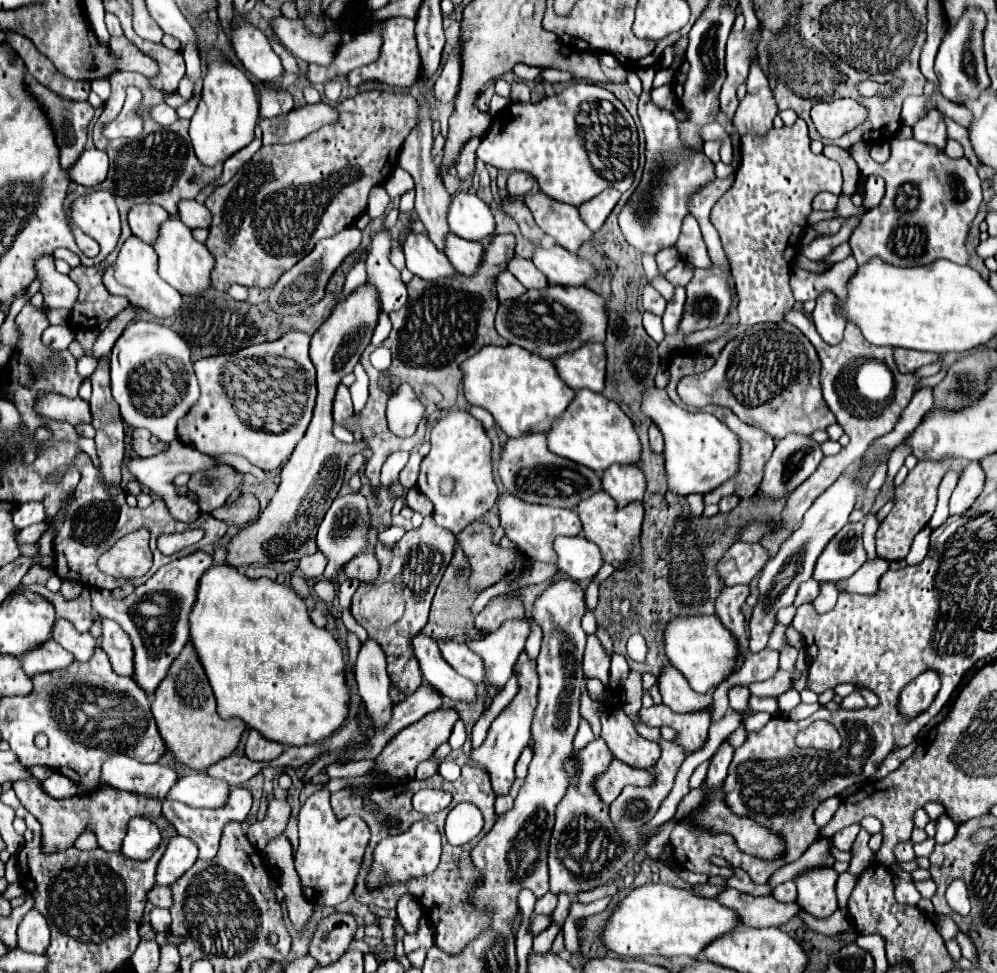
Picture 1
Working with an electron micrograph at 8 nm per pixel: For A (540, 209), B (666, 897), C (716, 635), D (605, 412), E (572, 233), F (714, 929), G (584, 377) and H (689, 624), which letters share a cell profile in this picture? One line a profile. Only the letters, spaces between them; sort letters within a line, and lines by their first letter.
A E
B F
C H
D
G

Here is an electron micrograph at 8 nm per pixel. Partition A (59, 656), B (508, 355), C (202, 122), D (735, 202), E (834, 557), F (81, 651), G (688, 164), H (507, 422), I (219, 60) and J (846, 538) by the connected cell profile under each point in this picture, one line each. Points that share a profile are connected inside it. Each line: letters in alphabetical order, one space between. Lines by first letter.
A
B H
C I
D
E J
F
G

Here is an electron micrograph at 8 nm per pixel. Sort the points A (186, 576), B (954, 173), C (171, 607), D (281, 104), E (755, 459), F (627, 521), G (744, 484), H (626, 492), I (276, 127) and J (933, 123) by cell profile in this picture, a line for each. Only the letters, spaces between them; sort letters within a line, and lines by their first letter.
A C
B
D
E G
F
H
I
J

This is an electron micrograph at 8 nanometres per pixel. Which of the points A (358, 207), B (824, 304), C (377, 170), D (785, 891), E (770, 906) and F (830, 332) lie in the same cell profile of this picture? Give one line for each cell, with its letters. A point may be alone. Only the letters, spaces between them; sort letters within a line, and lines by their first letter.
A C
B F
D
E

